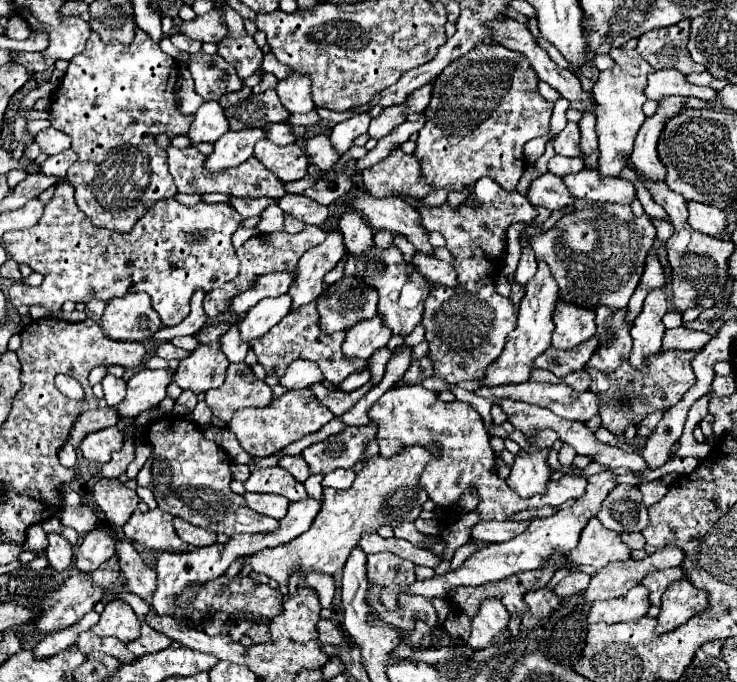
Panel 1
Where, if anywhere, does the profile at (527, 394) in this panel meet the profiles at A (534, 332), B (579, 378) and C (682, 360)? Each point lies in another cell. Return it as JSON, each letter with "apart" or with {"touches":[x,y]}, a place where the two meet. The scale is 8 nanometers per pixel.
{"A":{"touches":[505,384]},"B":{"touches":[572,389]},"C":{"touches":[596,394]}}

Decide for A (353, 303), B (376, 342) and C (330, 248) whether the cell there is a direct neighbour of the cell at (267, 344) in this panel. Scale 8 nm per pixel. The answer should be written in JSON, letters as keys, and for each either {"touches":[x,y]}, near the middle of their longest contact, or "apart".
{"A":{"touches":[319,326]},"B":{"touches":[344,353]},"C":{"touches":[302,305]}}

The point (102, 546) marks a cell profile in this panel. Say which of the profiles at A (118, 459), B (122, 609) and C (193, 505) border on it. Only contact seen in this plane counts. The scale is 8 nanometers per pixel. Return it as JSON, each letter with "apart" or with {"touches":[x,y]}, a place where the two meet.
{"A":"apart","B":"apart","C":"apart"}

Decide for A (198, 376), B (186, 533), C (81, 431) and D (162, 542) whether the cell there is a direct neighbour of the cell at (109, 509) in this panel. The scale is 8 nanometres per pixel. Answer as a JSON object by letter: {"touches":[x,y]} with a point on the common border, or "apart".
{"A":"apart","B":"apart","C":"apart","D":{"touches":[131,514]}}

